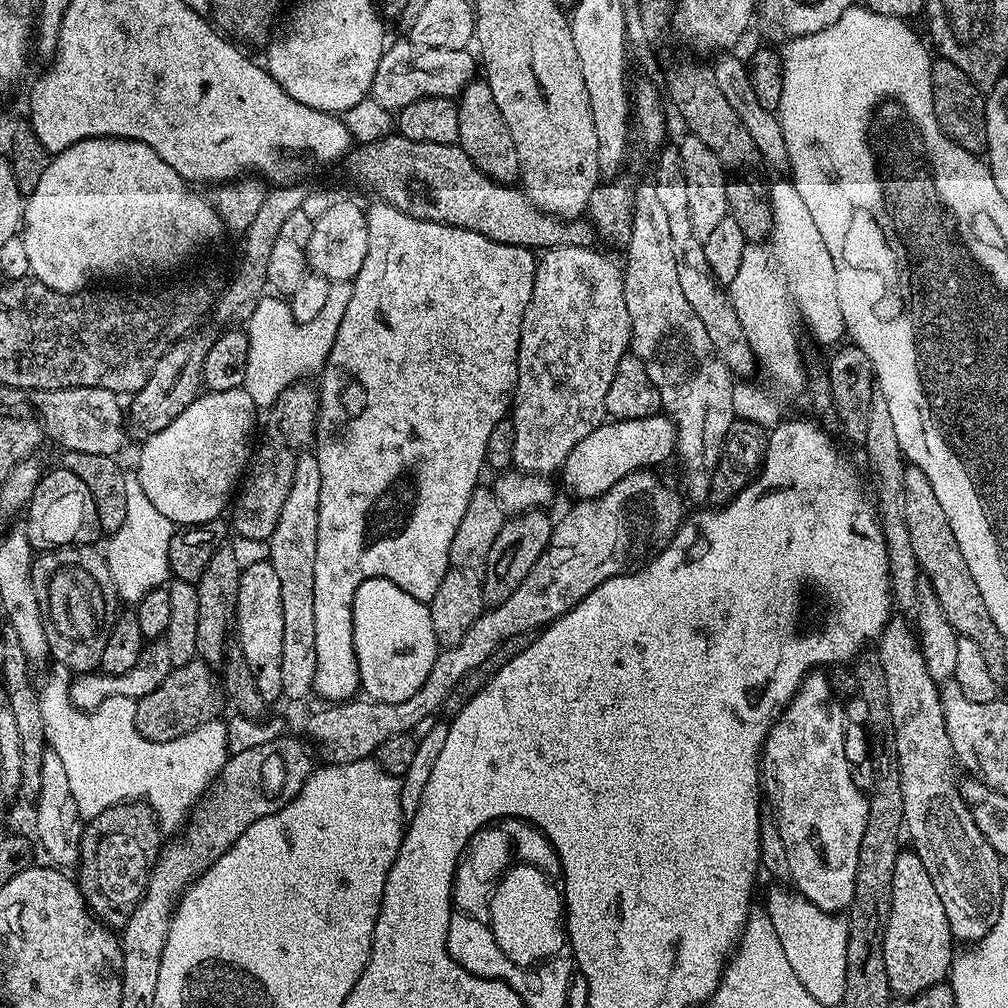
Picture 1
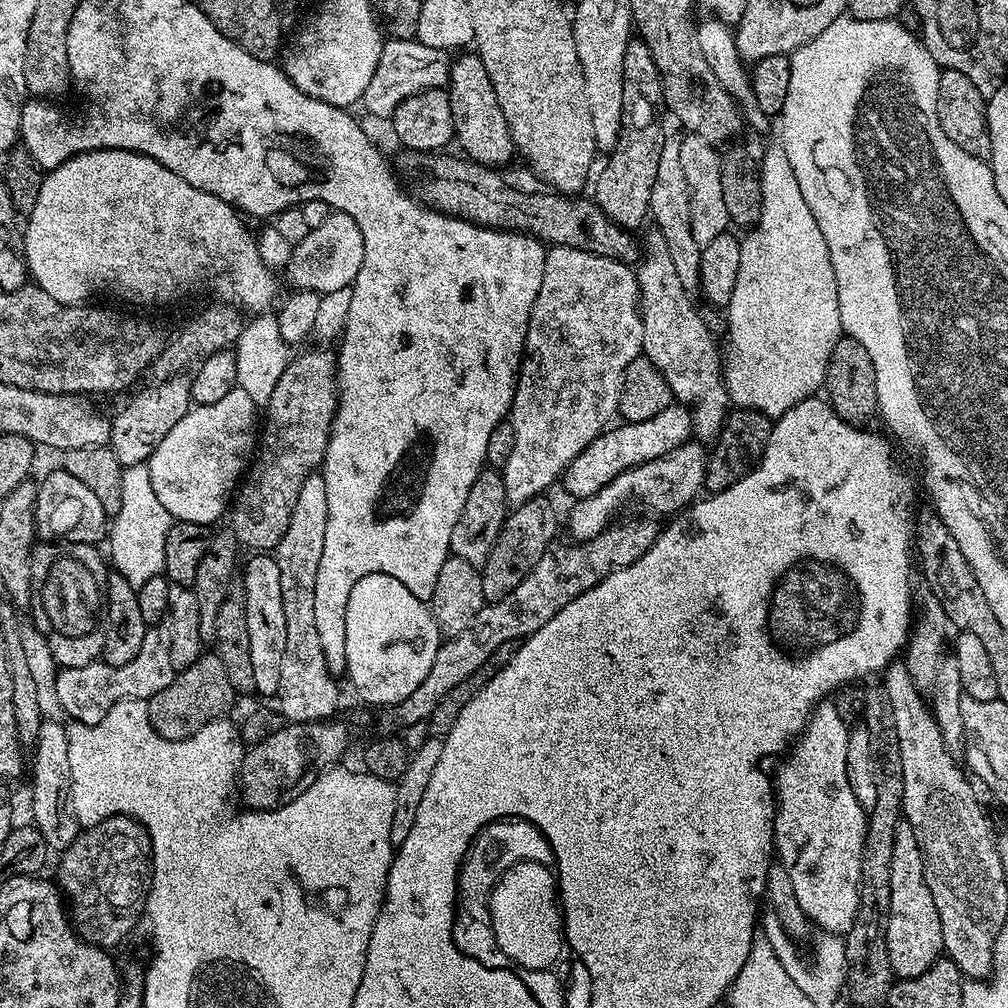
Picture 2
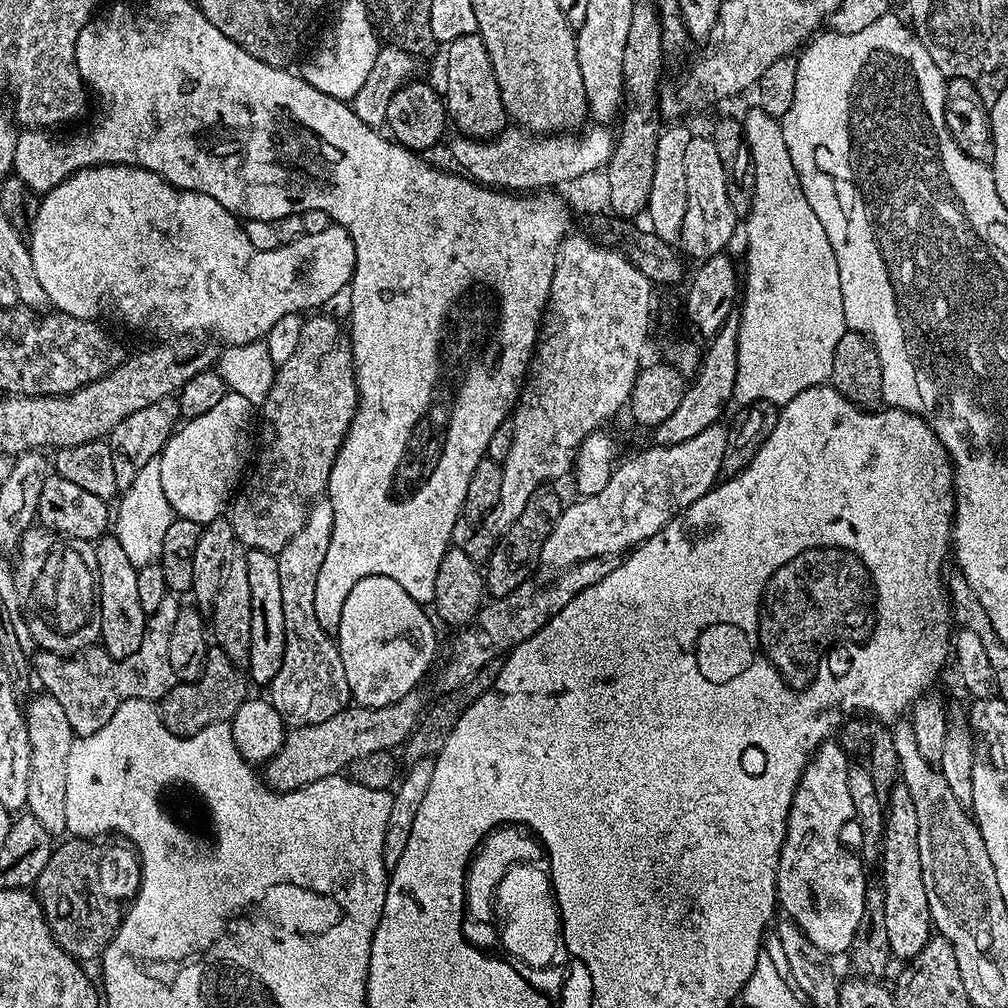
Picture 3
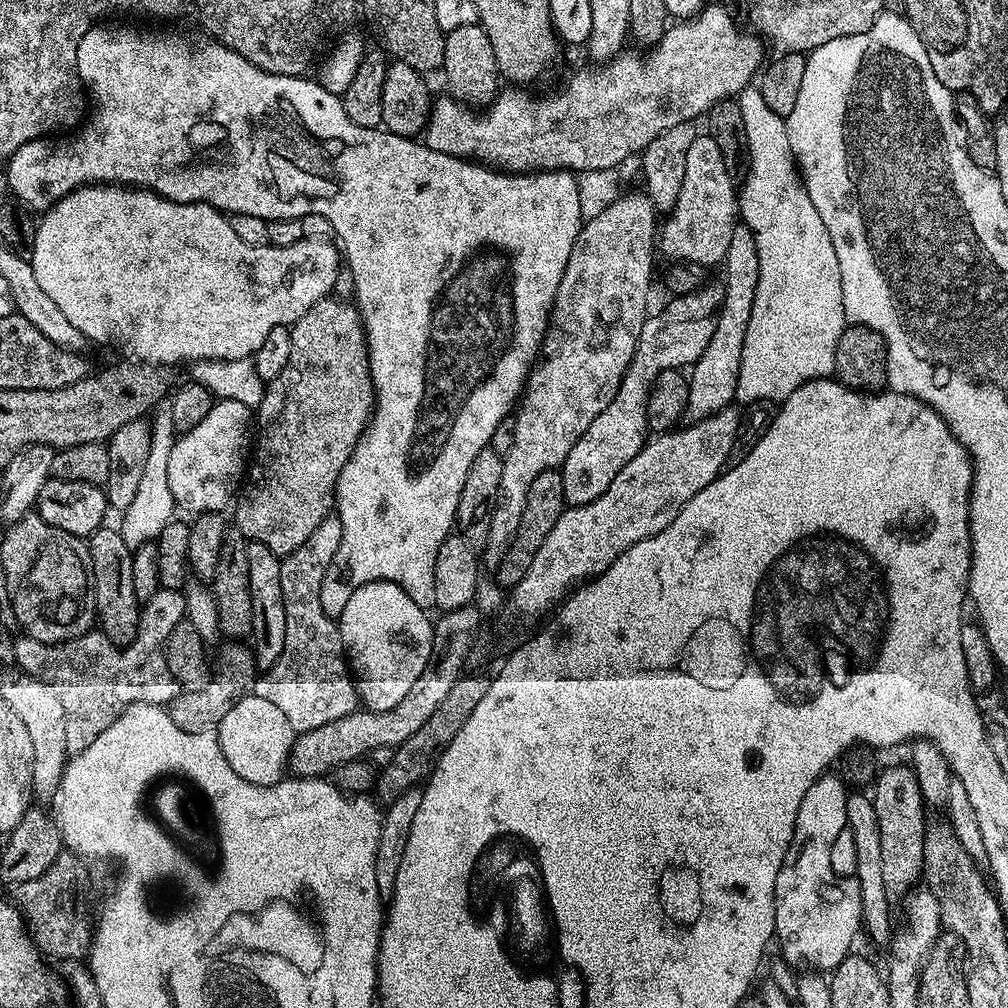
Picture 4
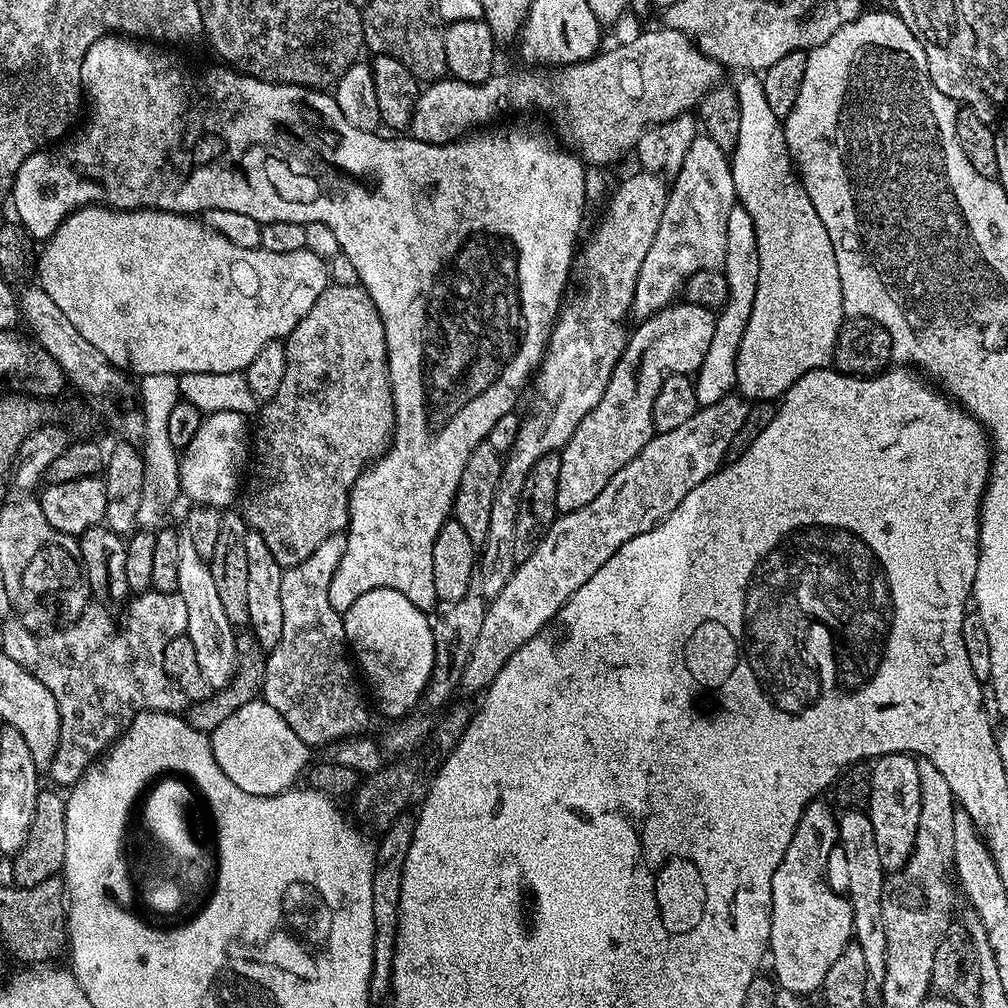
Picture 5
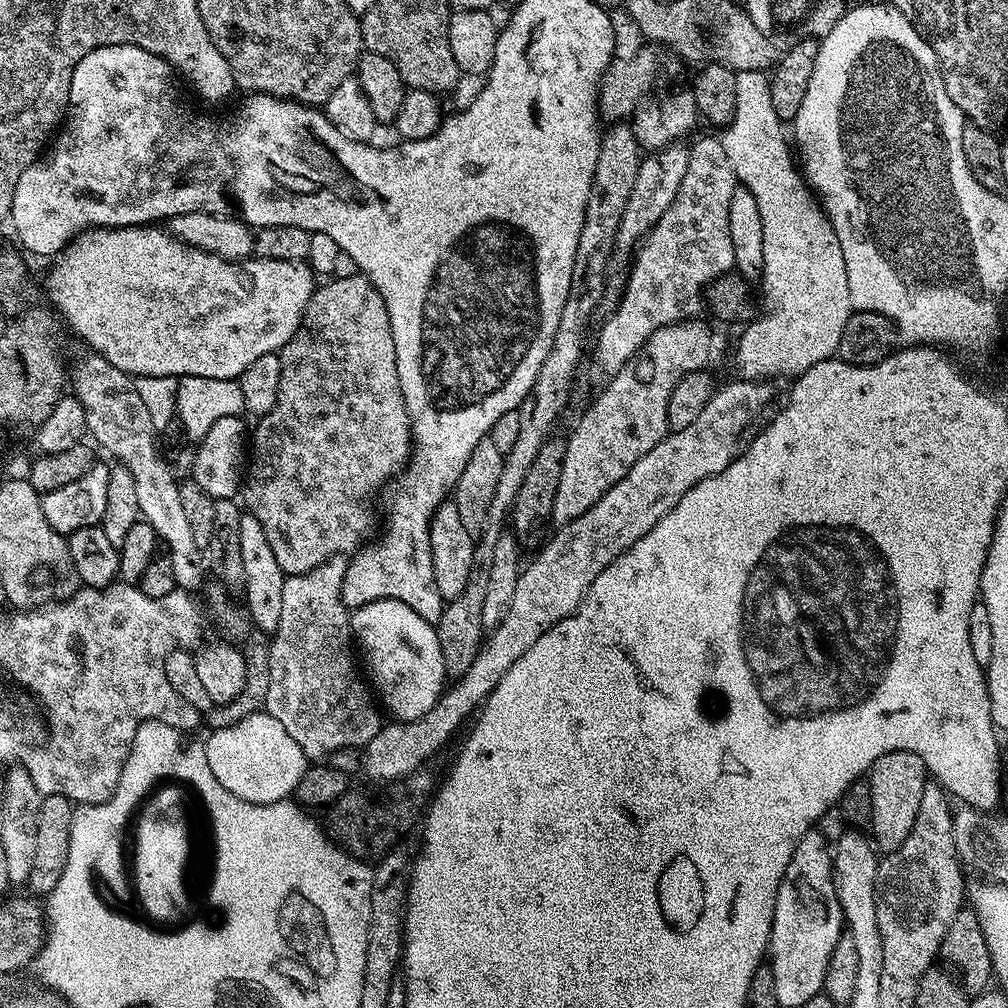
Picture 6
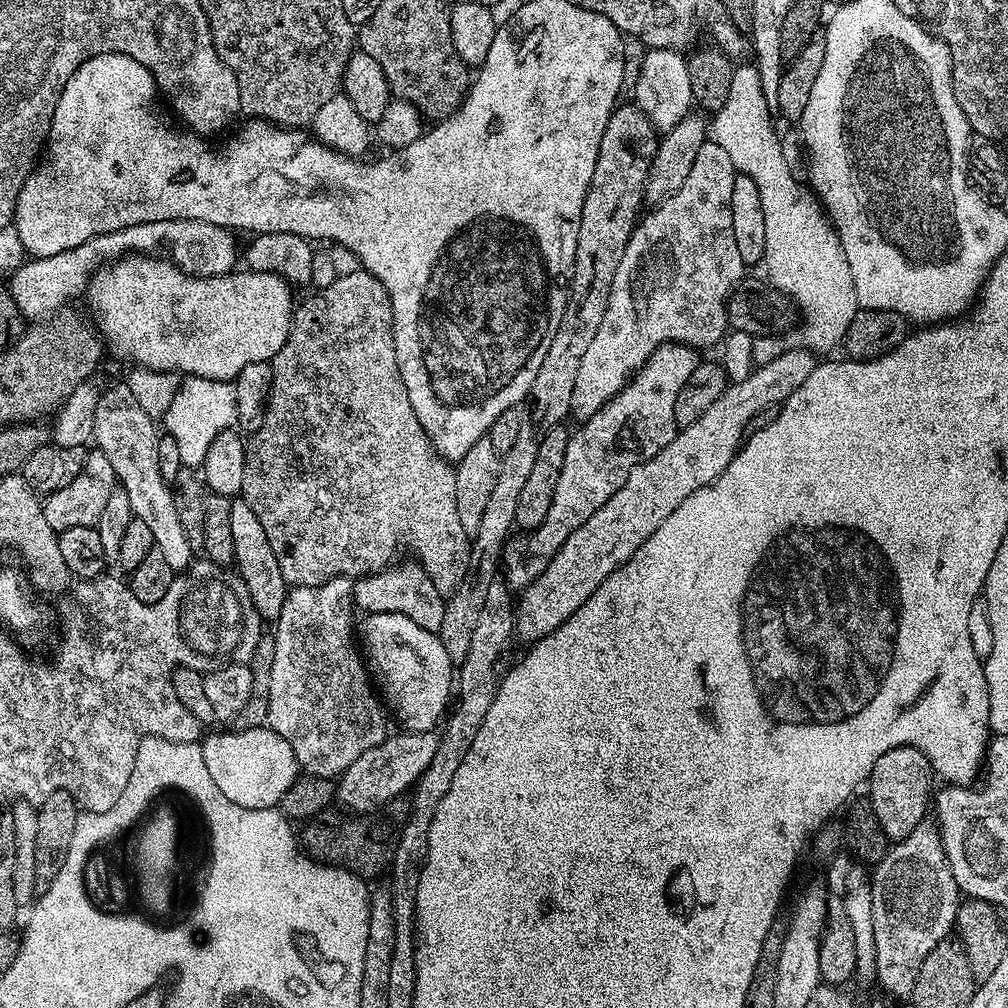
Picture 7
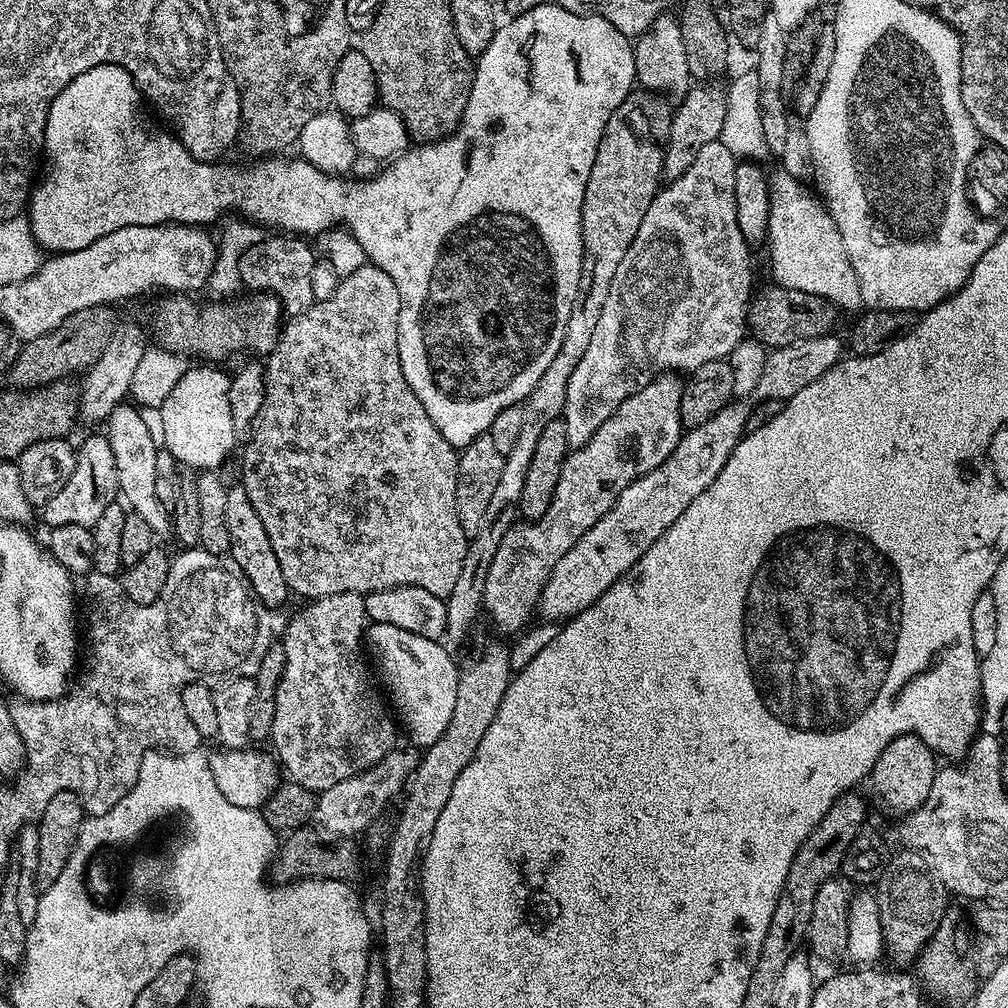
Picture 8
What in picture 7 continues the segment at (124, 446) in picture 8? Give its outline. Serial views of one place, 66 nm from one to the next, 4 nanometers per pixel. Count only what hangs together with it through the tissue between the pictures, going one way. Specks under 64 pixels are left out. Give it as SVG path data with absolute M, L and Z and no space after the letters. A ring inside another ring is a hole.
M120 382L113 388L104 388L100 397L100 405L94 414L94 434L92 440L95 447L114 466L114 474L119 487L126 490L130 497L130 510L133 517L142 522L154 534L154 542L158 551L166 558L173 573L180 574L193 563L194 548L187 540L186 531L175 509L175 498L169 481L164 479L162 470L158 470L158 442L161 433L156 432L157 421L130 394L127 382Z

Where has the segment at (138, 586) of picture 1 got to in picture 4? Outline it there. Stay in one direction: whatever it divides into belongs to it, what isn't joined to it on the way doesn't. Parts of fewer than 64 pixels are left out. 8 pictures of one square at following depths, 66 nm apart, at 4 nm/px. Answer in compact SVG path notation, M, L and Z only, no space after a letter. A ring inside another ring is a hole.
M157 407L150 423L152 425L150 454L146 458L146 466L134 502L130 502L128 509L119 517L120 524L118 523L118 530L122 534L122 538L133 550L155 542L162 534L162 530L166 530L166 526L178 512L174 494L170 494L170 474L166 474L166 470L170 466L170 450L174 443L172 419L168 407Z

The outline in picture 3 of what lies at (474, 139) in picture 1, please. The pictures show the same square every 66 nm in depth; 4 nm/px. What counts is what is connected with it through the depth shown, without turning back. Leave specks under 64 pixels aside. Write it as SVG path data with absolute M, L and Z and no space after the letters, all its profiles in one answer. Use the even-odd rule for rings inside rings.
M479 34L458 38L446 45L448 61L444 64L444 88L442 95L444 107L448 110L448 118L453 129L461 136L473 138L491 138L503 132L506 127L506 113L502 106L502 94L498 90L498 78L494 78L494 62L490 62L490 54Z

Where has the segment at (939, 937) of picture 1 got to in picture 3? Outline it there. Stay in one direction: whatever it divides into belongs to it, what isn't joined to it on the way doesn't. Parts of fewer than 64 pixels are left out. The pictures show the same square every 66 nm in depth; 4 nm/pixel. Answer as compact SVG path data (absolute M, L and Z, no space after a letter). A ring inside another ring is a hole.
M903 782L896 783L886 798L882 860L883 856L886 938L890 938L890 950L897 961L912 962L932 939L934 929L922 882L922 862L918 858L918 814L914 811L914 798L910 798L910 790Z

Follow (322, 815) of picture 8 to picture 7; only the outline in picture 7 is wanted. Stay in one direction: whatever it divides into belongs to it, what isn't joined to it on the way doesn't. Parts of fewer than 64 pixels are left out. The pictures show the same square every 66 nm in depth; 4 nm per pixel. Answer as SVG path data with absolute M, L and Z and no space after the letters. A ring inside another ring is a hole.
M397 731L395 734L389 734L378 746L366 750L366 754L354 762L338 777L336 784L336 800L344 803L343 807L352 814L372 814L377 810L383 809L392 803L393 800L403 797L419 780L420 776L430 766L434 754L438 751L439 735L435 731L431 732L405 732Z

